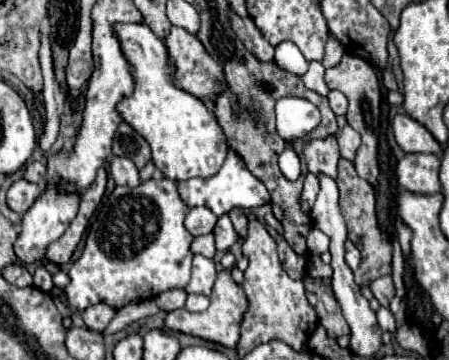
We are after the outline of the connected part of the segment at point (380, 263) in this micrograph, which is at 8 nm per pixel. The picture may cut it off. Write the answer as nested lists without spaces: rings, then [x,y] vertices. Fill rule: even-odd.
[[[346,158],[338,162],[336,184],[340,190],[340,210],[348,224],[348,240],[354,242],[356,248],[362,252],[362,264],[354,272],[354,278],[360,286],[370,284],[374,278],[380,278],[392,272],[392,246],[388,242],[388,236],[378,228],[374,188],[356,174],[354,164]]]

